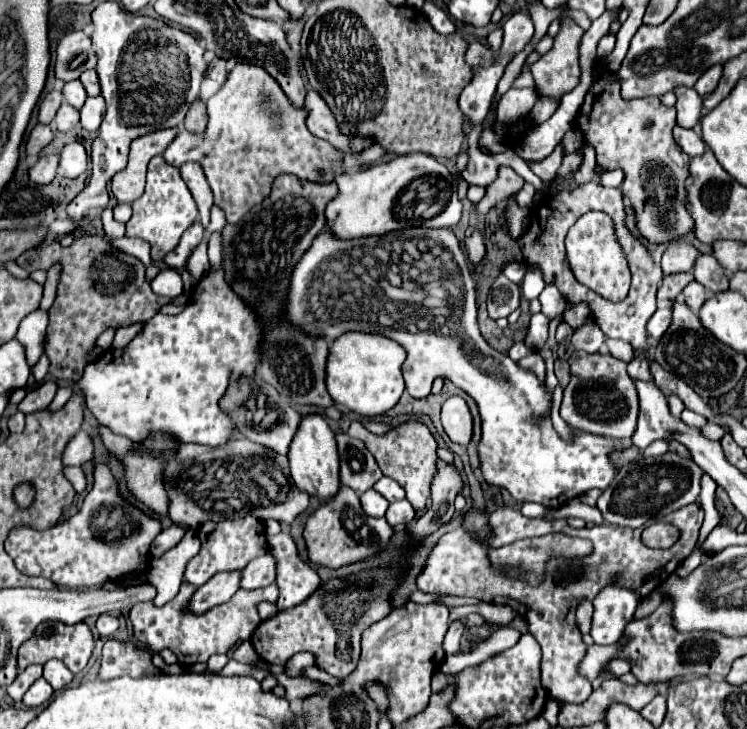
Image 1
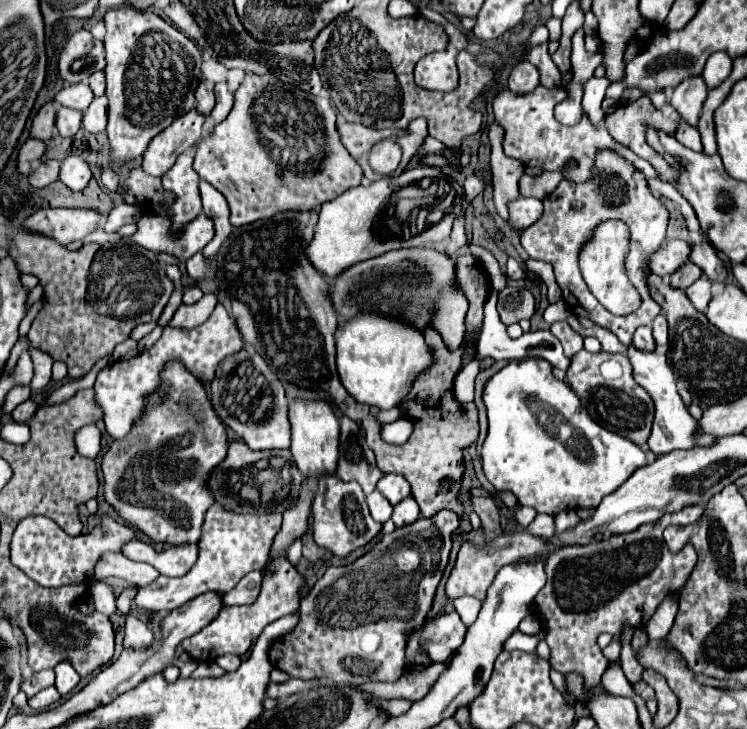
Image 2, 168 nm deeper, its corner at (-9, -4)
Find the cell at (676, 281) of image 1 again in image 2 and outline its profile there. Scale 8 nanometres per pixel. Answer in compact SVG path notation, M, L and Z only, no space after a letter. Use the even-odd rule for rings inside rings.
M688 260L684 266L680 266L676 272L670 274L670 284L672 284L674 288L682 288L682 290L684 290L684 288L688 288L690 284L694 284L694 282L700 278L700 274L702 274L702 270Z

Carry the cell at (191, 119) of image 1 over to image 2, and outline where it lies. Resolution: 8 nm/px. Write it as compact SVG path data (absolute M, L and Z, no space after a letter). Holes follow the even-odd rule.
M200 78L194 96L196 96L196 108L198 108L198 112L204 114L204 116L208 116L210 110L214 108L214 82L210 82L206 78Z

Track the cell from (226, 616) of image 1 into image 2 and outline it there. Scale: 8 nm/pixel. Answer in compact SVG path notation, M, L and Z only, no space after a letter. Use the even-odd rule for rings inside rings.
M288 558L280 560L280 564L276 568L278 568L276 576L272 576L272 580L264 580L264 588L262 588L262 592L254 604L224 608L220 612L220 616L216 616L206 628L202 628L198 634L194 634L182 642L184 650L196 662L214 662L218 656L228 654L228 652L244 656L248 652L248 648L256 642L260 632L266 628L266 624L272 624L274 620L282 618L282 616L298 612L300 590L304 588L304 578L296 572L296 568L292 568Z

